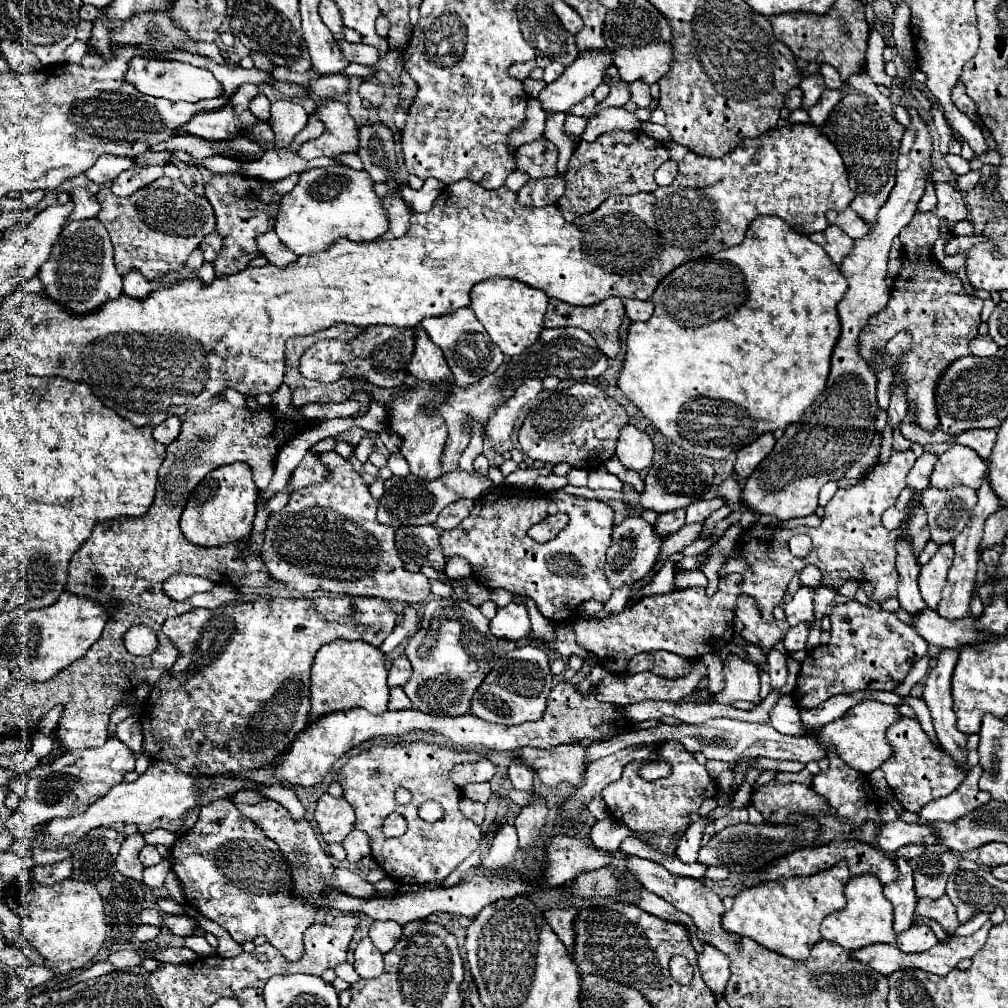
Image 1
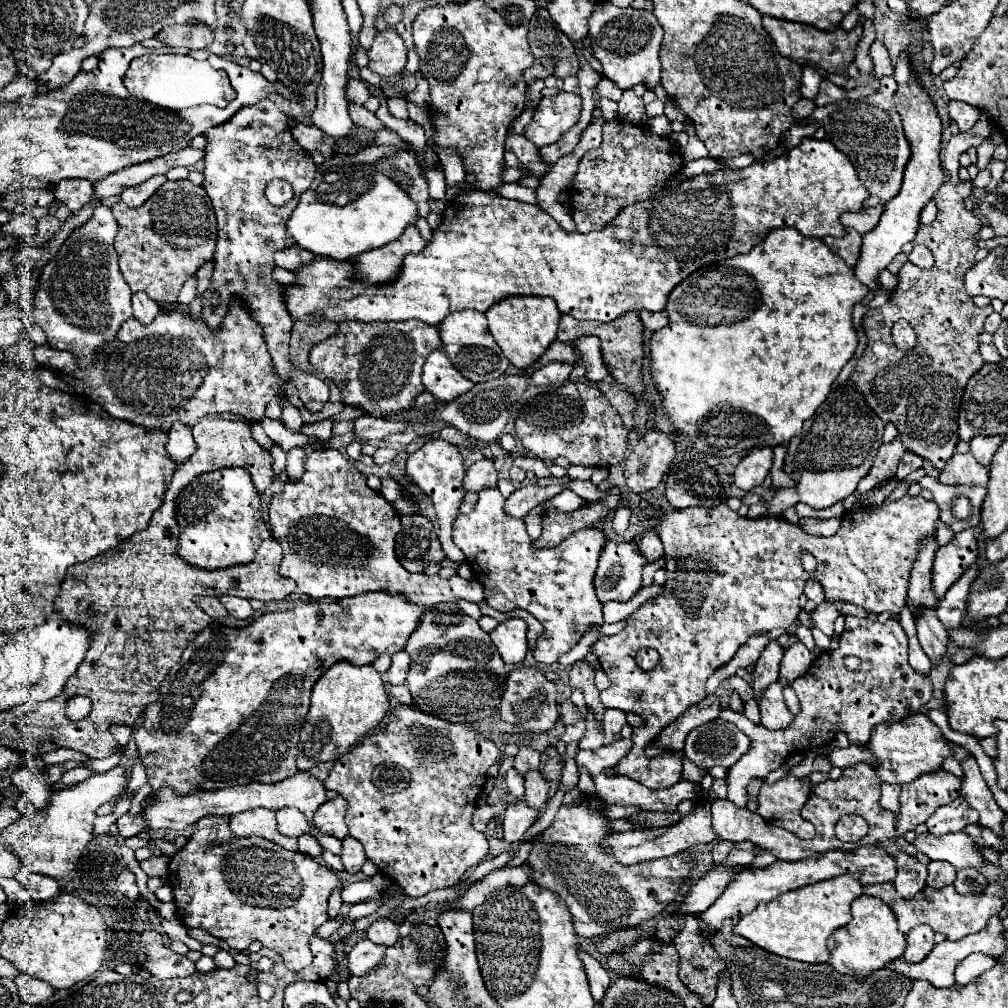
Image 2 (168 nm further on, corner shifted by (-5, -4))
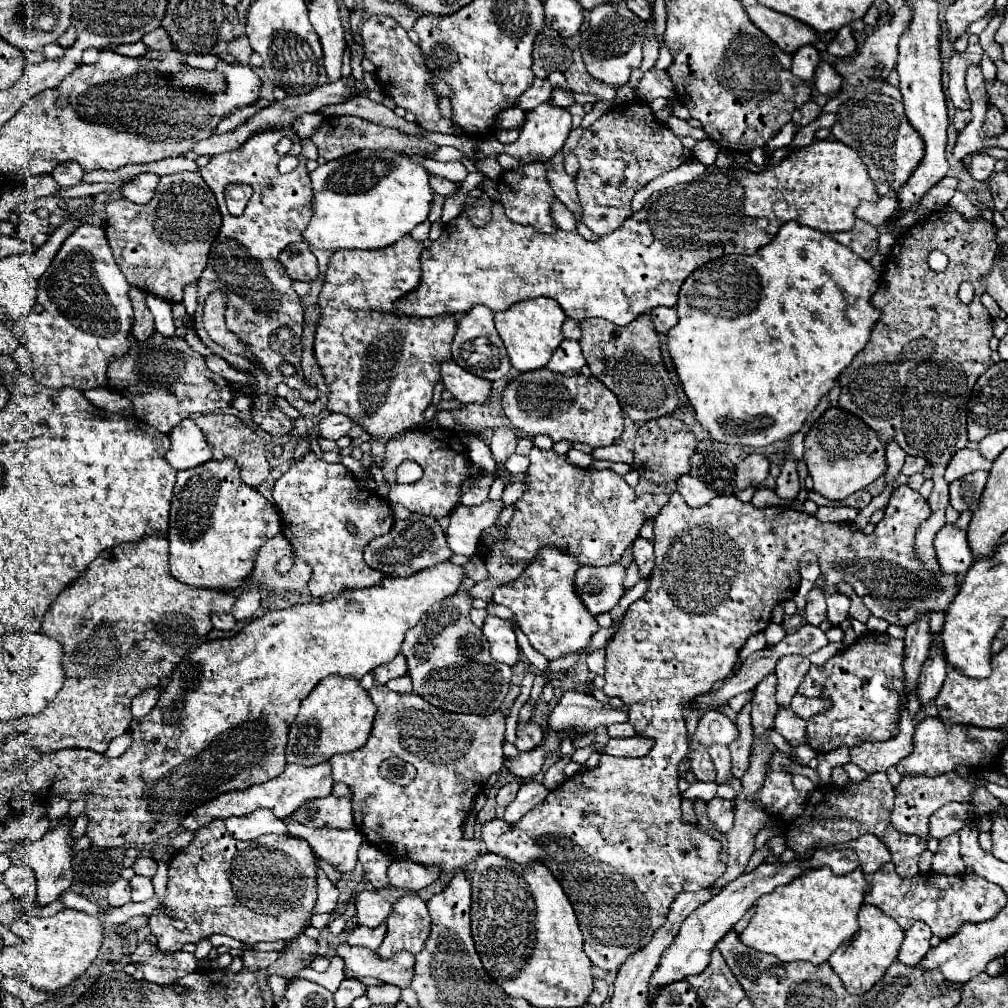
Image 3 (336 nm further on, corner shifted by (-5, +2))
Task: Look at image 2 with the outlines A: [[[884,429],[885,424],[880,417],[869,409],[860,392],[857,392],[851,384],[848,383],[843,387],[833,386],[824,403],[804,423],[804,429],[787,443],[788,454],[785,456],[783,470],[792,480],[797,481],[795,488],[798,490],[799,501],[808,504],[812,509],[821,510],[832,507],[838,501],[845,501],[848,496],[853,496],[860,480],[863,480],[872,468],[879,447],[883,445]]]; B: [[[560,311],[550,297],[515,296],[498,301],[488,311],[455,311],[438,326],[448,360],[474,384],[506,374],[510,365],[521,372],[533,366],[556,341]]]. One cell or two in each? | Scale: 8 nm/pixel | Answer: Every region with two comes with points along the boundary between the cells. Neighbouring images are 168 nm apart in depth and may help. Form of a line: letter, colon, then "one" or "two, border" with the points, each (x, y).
A: one
B: two, border (485, 312), (489, 332), (511, 364)

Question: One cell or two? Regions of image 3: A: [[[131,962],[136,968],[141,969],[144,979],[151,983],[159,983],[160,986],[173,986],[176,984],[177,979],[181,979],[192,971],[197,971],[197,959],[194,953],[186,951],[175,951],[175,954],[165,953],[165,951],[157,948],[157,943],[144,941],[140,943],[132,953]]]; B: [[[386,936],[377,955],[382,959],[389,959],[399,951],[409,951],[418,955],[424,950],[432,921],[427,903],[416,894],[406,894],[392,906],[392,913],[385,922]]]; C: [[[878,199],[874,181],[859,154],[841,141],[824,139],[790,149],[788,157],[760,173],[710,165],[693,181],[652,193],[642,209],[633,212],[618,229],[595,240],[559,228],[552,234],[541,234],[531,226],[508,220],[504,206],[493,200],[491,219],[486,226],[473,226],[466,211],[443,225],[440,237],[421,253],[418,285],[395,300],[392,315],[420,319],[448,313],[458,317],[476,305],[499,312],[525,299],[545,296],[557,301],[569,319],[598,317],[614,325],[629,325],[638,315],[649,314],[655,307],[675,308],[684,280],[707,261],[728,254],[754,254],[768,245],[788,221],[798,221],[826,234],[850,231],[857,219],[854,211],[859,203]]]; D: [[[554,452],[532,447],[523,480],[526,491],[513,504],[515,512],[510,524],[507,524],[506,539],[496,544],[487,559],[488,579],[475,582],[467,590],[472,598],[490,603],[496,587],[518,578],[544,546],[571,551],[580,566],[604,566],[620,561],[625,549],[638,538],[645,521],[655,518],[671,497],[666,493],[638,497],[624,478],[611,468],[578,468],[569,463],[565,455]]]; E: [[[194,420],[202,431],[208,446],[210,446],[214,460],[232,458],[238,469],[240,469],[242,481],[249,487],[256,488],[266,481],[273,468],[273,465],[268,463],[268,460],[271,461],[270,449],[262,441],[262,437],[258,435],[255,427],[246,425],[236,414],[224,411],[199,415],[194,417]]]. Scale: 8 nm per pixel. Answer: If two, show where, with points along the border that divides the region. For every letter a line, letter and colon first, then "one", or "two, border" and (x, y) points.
A: one
B: one
C: one
D: one
E: one

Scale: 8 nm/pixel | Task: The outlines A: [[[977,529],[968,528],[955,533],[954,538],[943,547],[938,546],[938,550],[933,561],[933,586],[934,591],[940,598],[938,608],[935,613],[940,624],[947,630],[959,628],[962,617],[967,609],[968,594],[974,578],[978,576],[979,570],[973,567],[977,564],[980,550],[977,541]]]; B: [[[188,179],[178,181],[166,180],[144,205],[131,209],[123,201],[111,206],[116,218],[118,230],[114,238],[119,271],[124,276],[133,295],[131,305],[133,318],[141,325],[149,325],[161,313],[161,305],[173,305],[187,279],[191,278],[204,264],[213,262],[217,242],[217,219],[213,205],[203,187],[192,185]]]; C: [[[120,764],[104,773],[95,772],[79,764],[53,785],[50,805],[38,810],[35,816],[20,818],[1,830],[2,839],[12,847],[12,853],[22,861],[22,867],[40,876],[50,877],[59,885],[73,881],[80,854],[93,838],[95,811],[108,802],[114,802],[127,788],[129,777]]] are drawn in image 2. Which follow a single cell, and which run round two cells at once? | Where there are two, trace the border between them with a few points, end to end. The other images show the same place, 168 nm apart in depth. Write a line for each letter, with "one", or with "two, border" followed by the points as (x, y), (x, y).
A: two, border (972, 566), (947, 589), (941, 598)
B: two, border (133, 293), (137, 291), (145, 292), (159, 306)
C: two, border (95, 774), (91, 774), (72, 786), (54, 789)

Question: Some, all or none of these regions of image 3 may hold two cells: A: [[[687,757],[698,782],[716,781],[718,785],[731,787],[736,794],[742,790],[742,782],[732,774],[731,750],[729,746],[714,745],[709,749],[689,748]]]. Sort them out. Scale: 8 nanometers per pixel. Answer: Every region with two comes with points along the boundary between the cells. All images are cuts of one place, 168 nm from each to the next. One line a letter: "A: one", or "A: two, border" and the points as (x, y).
A: two, border (708, 749), (707, 753), (715, 768), (715, 780)

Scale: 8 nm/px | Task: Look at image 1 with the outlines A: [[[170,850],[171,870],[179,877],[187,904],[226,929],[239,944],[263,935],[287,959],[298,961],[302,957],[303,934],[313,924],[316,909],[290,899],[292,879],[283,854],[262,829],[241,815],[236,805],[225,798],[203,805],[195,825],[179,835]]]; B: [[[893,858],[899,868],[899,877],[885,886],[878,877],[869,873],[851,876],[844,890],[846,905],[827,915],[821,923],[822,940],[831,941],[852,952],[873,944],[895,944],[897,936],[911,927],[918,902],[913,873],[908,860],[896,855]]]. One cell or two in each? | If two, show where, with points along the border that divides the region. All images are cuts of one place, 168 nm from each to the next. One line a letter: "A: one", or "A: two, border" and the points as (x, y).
A: one
B: two, border (884, 886), (883, 894), (892, 907), (892, 928), (898, 935)

